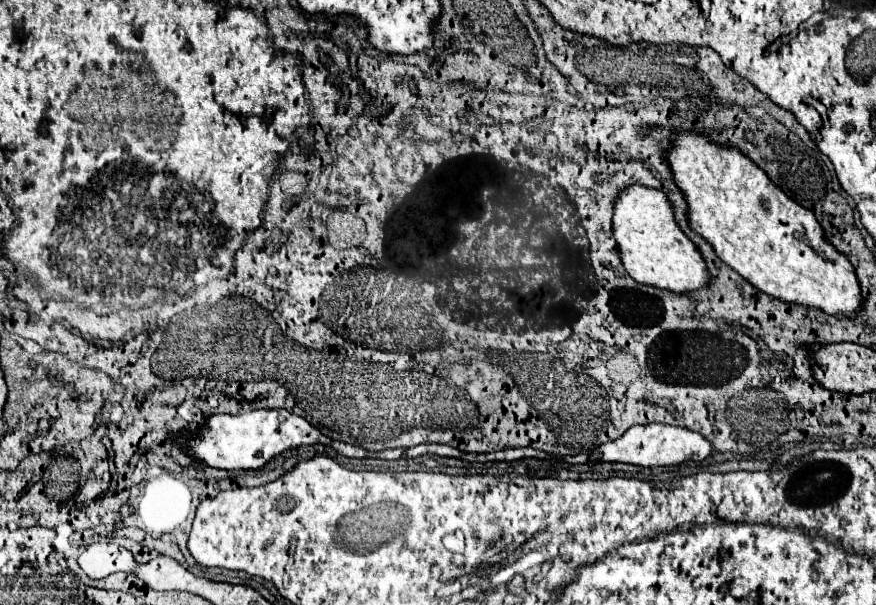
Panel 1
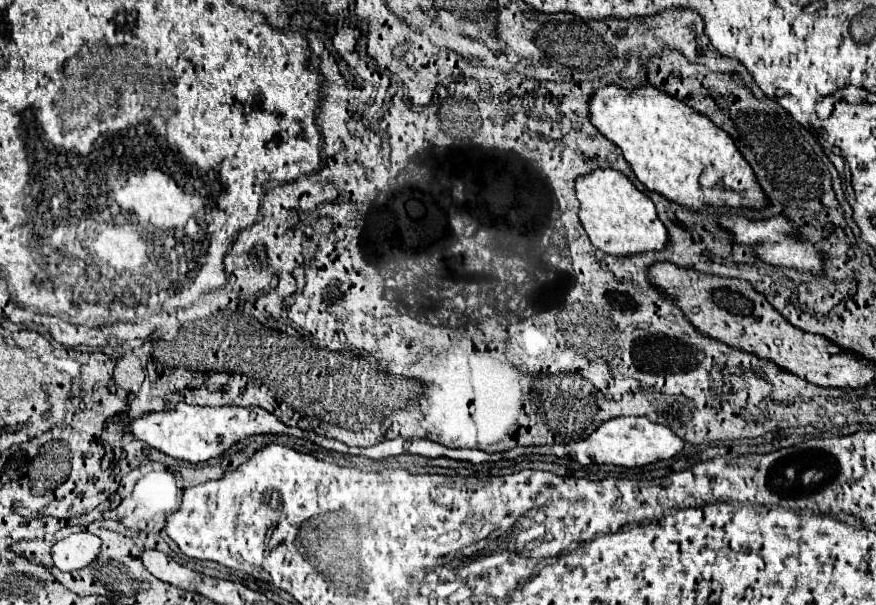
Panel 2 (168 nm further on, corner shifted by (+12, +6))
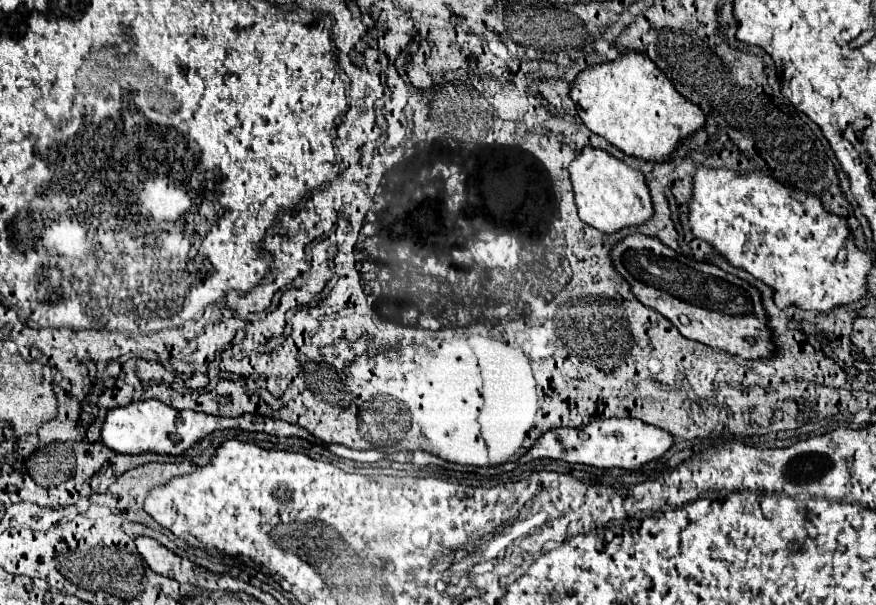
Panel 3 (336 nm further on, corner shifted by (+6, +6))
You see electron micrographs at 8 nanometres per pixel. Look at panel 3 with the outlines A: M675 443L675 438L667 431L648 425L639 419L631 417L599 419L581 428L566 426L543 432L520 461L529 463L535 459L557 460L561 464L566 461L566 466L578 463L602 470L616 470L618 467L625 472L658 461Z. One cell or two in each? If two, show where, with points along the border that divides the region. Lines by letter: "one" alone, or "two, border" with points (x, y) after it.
A: one

